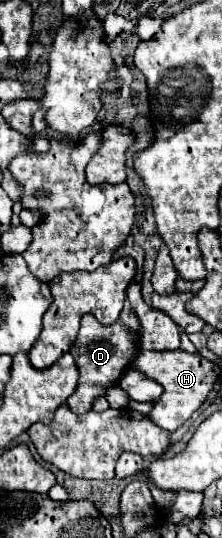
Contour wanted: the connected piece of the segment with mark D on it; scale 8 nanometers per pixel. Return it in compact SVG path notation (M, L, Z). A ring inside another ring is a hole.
M90 314L82 316L78 336L76 336L76 340L70 346L70 354L74 356L78 372L80 372L78 386L76 386L74 394L66 400L70 410L74 414L88 412L92 408L92 400L96 396L102 396L106 386L112 386L112 384L116 384L120 380L122 372L130 366L130 362L132 362L134 354L138 352L138 348L140 348L138 334L126 330L120 320L110 324L110 326L104 326L94 316L90 316Z

